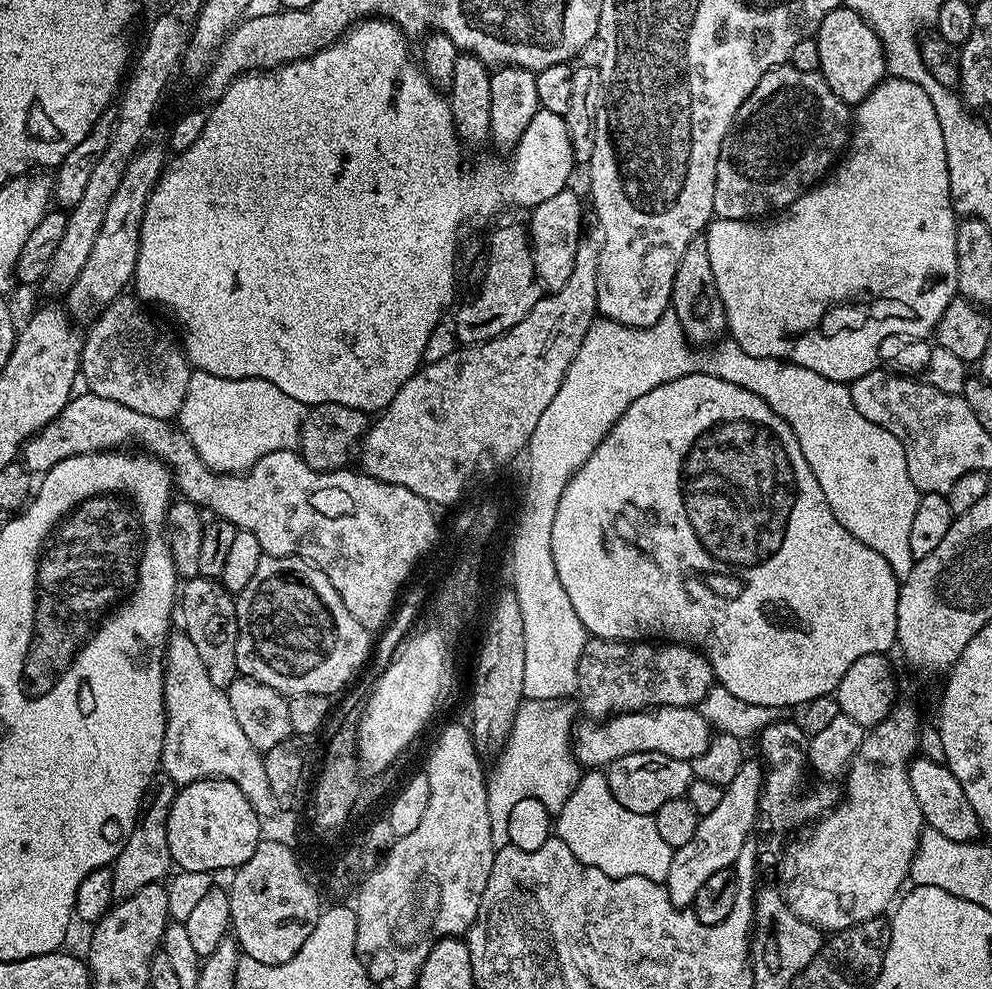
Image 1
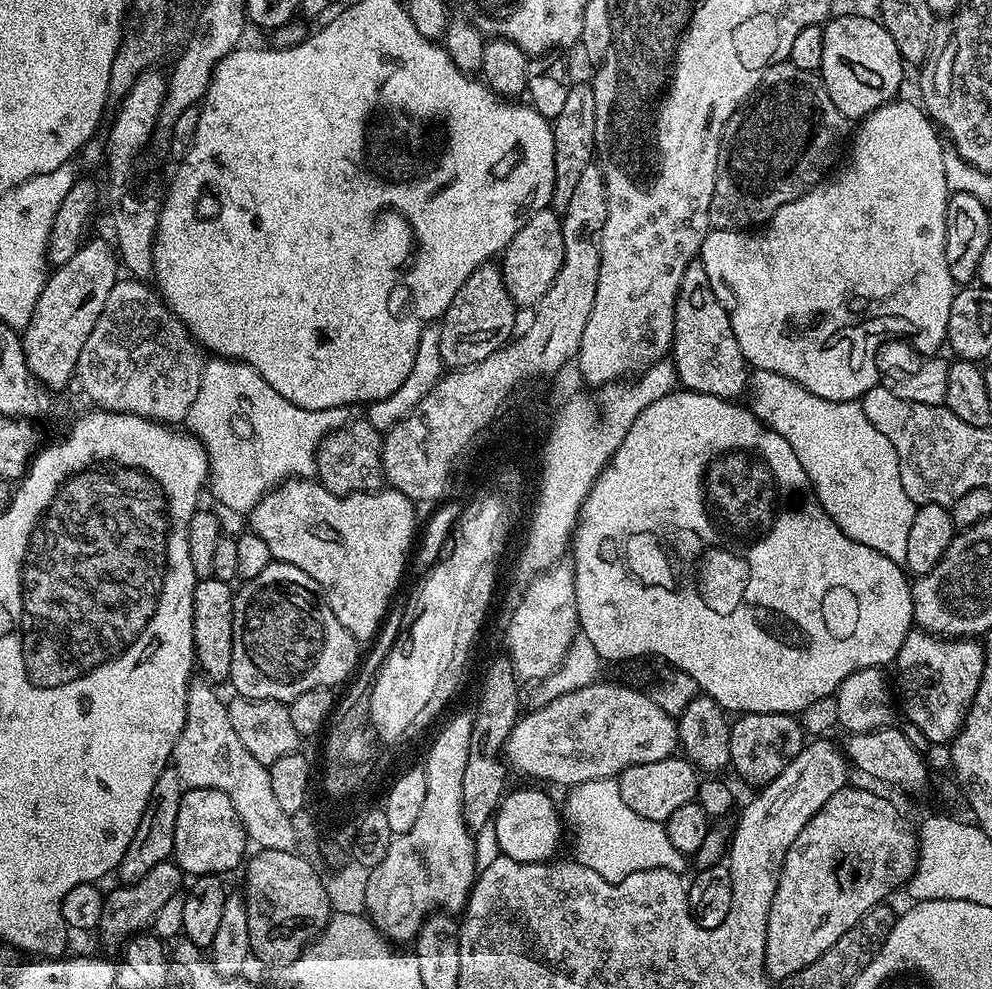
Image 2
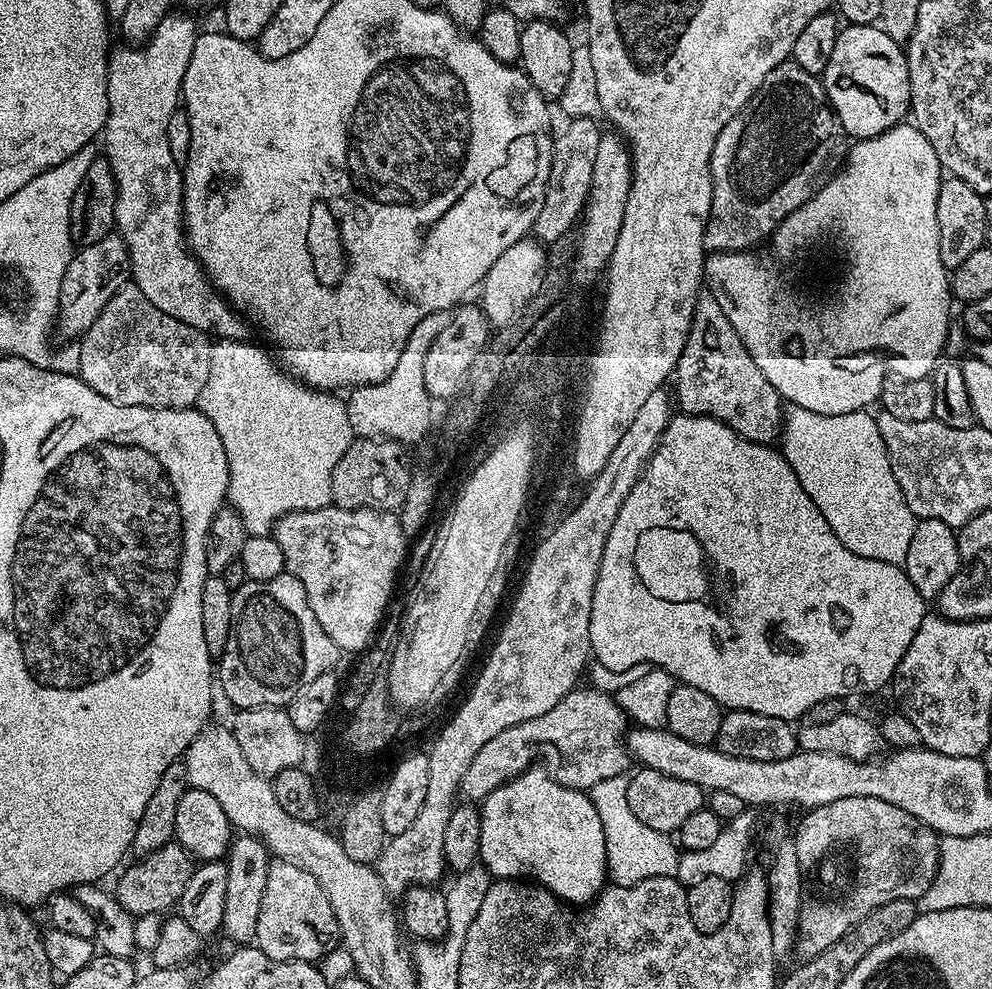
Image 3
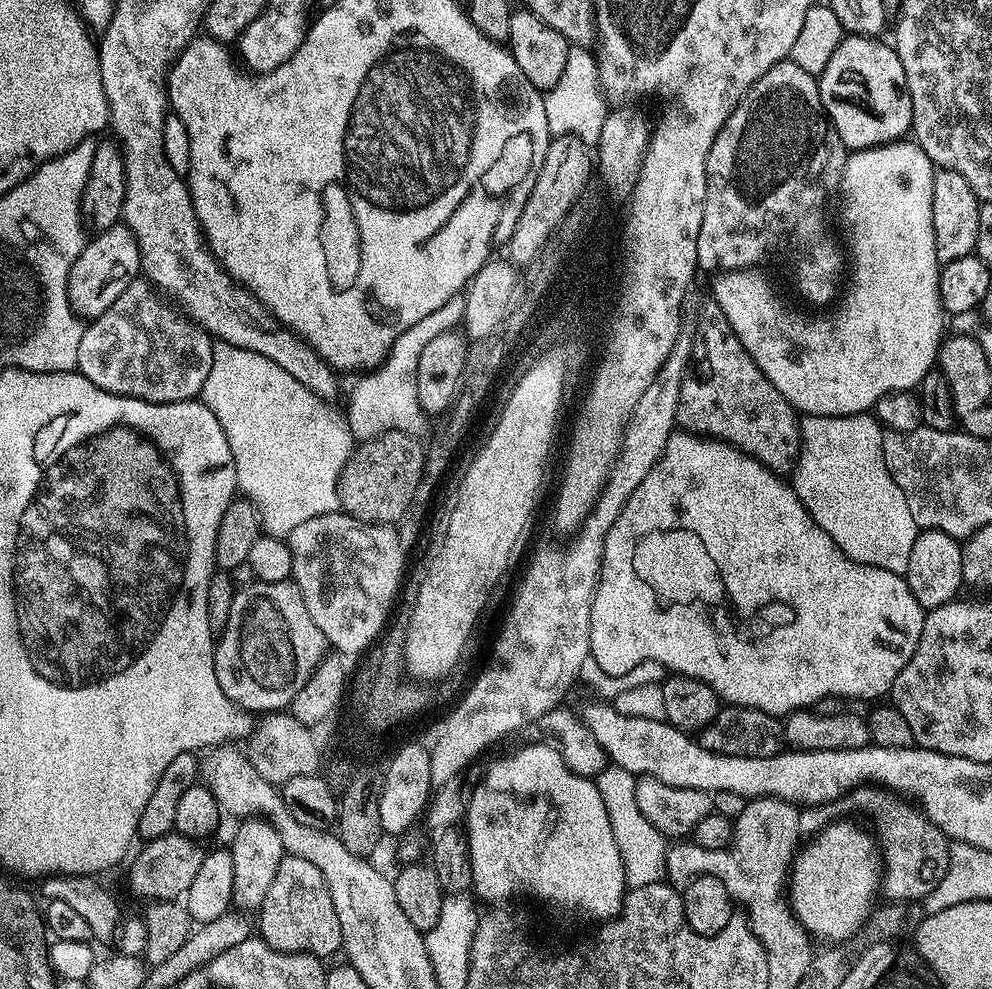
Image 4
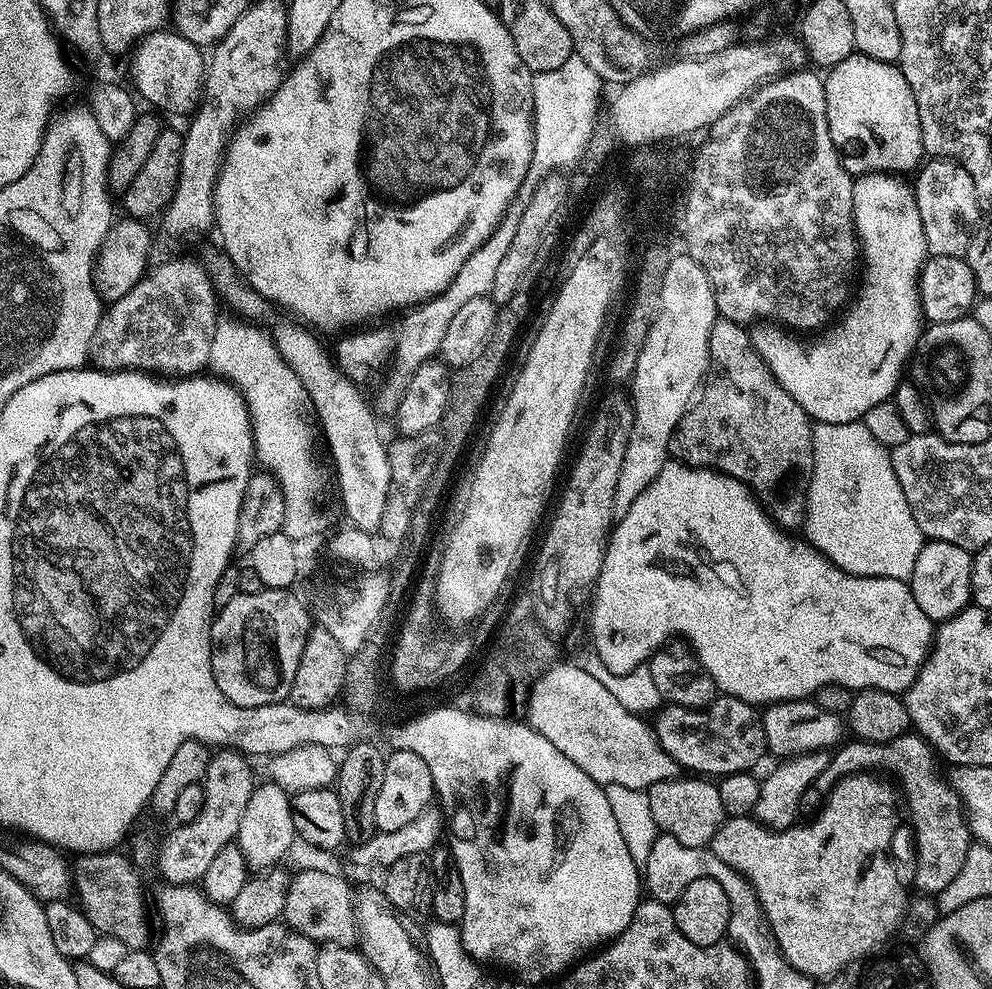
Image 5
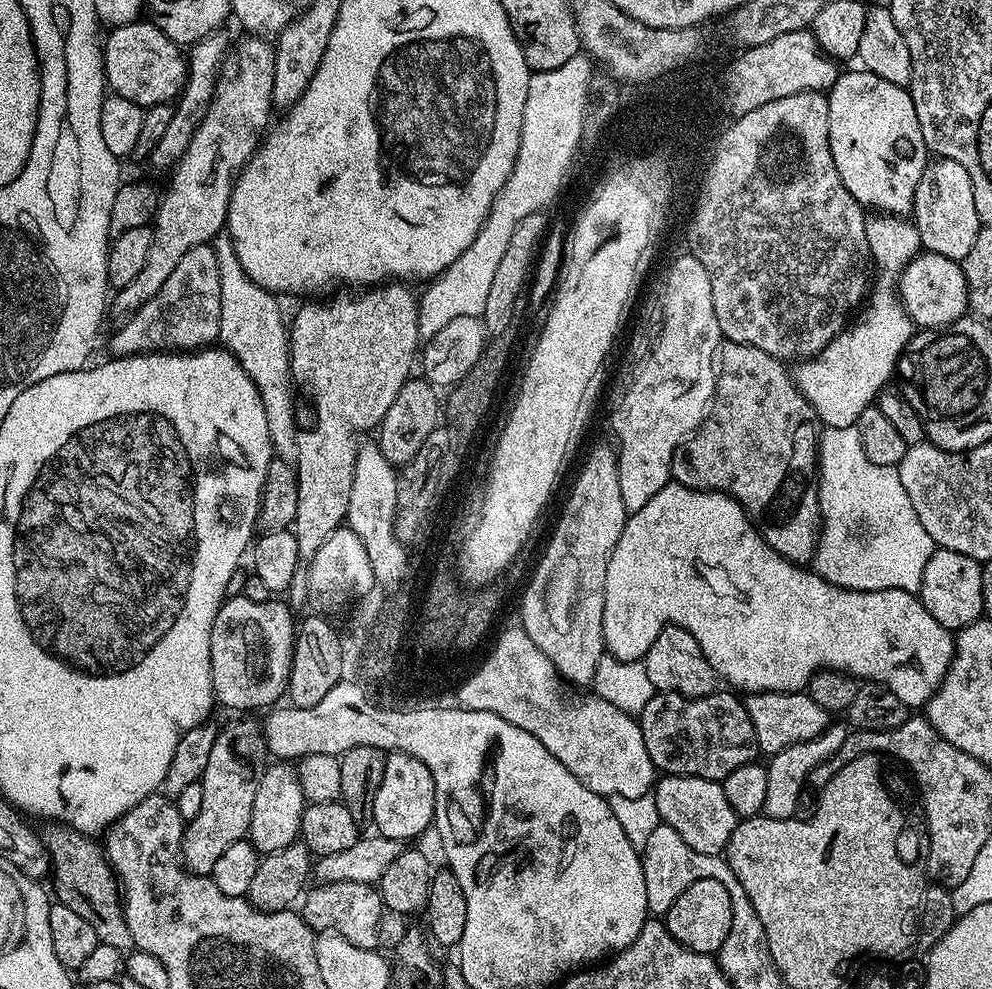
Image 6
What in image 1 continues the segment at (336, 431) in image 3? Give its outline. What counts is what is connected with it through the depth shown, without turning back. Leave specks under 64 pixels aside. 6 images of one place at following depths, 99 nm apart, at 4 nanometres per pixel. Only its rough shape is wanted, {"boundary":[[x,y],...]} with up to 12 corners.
{"boundary":[[193,370],[178,423],[243,474],[295,449],[305,405],[258,378]]}

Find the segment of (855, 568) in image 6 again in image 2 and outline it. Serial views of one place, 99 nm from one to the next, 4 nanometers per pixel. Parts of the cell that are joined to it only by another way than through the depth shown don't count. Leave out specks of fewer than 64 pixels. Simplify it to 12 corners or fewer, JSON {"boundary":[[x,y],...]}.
{"boundary":[[761,368],[752,412],[842,534],[906,565],[918,505],[854,400]]}

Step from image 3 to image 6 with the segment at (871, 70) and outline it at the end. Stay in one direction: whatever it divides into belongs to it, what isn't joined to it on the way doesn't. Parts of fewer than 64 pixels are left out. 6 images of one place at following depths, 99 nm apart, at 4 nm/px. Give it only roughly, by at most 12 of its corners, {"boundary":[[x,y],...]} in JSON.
{"boundary":[[844,70],[830,154],[865,209],[911,213],[930,159],[911,91]]}

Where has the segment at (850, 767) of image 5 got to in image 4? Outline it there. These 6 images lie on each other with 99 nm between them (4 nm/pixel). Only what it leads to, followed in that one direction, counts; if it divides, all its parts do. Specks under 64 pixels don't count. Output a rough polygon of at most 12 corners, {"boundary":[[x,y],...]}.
{"boundary":[[891,790],[805,807],[801,833],[873,808],[883,895],[923,901],[946,878],[950,840]]}

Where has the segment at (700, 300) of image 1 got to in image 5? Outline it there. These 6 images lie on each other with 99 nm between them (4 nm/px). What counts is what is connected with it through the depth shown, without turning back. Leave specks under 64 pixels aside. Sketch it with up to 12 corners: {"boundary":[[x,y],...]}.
{"boundary":[[717,319],[675,455],[804,523],[812,417]]}

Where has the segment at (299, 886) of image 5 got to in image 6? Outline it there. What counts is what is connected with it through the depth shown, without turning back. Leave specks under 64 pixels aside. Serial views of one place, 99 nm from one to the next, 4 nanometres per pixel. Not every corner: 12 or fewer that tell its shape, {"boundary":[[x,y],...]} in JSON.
{"boundary":[[317,883],[303,897],[312,931],[379,949],[384,899],[371,884]]}

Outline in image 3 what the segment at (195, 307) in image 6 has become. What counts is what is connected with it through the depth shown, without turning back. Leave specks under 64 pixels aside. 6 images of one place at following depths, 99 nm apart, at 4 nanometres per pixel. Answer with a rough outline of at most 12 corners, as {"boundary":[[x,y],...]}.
{"boundary":[[129,282],[79,346],[122,406],[190,408],[213,341]]}

